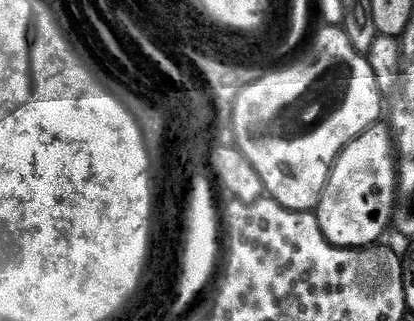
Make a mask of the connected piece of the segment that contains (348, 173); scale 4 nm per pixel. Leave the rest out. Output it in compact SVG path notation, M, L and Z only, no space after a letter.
M379 128L367 129L340 151L339 158L335 160L335 166L331 169L323 197L317 206L319 226L325 239L332 245L340 245L343 249L374 246L378 242L375 240L393 225L397 200L397 150L390 128Z

